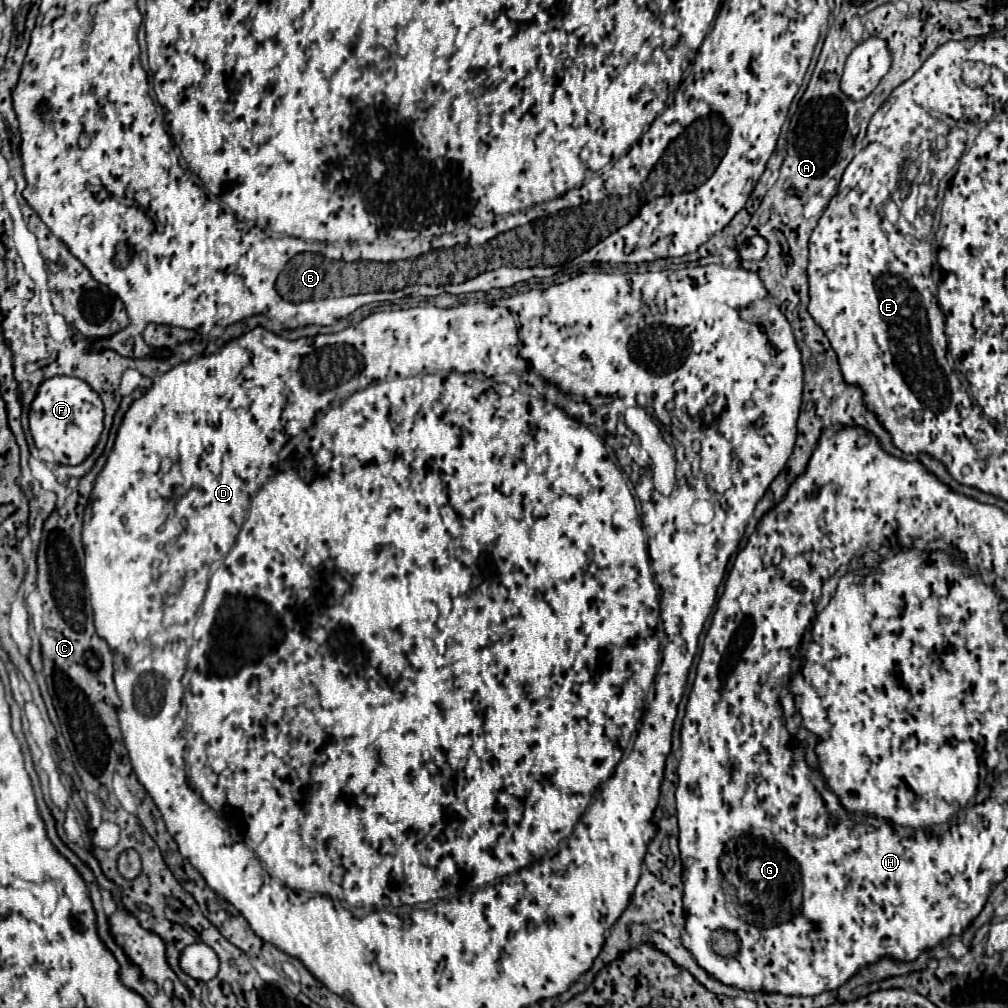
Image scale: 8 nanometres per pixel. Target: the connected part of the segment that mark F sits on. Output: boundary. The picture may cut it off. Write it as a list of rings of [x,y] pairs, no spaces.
[[[56,375],[44,381],[30,405],[30,433],[36,447],[48,447],[62,465],[78,465],[92,453],[104,429],[102,419],[104,409],[98,393],[86,381],[68,375]]]

